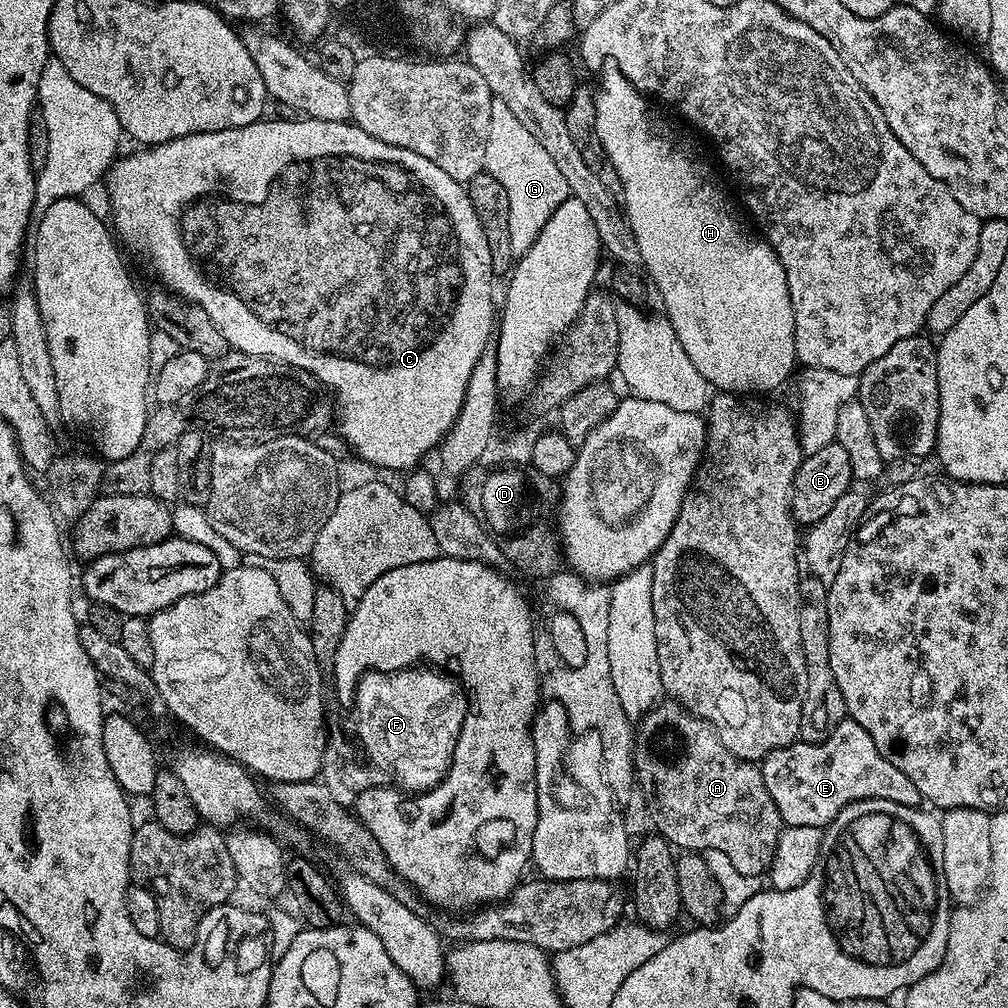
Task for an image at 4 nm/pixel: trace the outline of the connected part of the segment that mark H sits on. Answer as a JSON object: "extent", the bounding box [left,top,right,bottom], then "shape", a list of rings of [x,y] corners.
{"extent":[594,66,798,394],"shape":[[[614,66],[601,71],[599,76],[600,89],[597,87],[594,92],[596,102],[596,133],[602,142],[604,152],[608,156],[608,161],[614,166],[618,188],[624,191],[624,196],[622,195],[622,207],[624,215],[628,218],[628,224],[632,227],[634,238],[638,242],[640,264],[646,273],[647,279],[650,281],[651,287],[655,291],[656,288],[660,291],[660,300],[664,303],[664,308],[662,308],[663,315],[667,316],[671,322],[674,334],[678,334],[678,342],[682,342],[682,350],[686,350],[686,354],[690,354],[690,362],[694,362],[694,366],[698,366],[698,374],[702,374],[702,378],[706,383],[720,392],[768,394],[764,392],[772,392],[775,388],[782,387],[787,382],[788,375],[792,372],[792,367],[797,367],[798,361],[796,358],[796,347],[794,346],[794,310],[790,302],[790,290],[788,289],[786,270],[782,270],[782,262],[778,258],[778,254],[768,245],[767,240],[757,235],[747,223],[744,225],[728,209],[728,200],[720,193],[720,188],[716,185],[715,174],[700,161],[699,154],[662,117],[656,116],[655,110],[648,105],[651,104],[649,97],[645,96],[642,92],[637,92],[634,85]]]}

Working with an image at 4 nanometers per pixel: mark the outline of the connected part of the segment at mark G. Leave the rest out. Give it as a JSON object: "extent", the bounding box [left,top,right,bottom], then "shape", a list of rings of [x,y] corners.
{"extent":[484,99,569,254],"shape":[[[493,99],[490,106],[490,134],[486,134],[486,158],[484,171],[490,173],[506,189],[510,198],[510,246],[513,253],[522,254],[536,241],[542,226],[554,214],[562,202],[569,199],[568,183],[558,171],[558,166],[550,159],[550,154],[542,150],[542,145],[534,139],[534,134],[514,118],[506,102]]]}

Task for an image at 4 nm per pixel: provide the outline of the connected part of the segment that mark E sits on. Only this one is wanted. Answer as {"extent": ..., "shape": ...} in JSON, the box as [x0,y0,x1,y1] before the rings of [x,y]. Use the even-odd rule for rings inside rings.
{"extent":[759,718,922,830],"shape":[[[845,718],[819,742],[797,742],[774,750],[764,757],[759,770],[766,782],[766,790],[770,790],[770,798],[774,798],[774,806],[778,806],[781,821],[790,828],[814,826],[823,830],[844,811],[846,805],[856,800],[885,800],[911,808],[917,807],[922,800],[918,786],[914,786],[914,782],[910,782],[910,778],[906,778],[906,774],[902,774],[894,762],[882,758],[878,746],[874,746],[874,738],[870,738],[870,734],[866,734],[866,730],[862,730],[862,726],[851,718]]]}

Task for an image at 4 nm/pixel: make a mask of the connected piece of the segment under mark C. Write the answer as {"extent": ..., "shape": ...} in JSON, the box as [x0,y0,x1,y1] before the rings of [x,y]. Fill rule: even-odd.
{"extent":[106,118,494,473],"shape":[[[261,118],[255,124],[231,128],[230,130],[218,130],[217,132],[195,132],[182,138],[174,138],[170,142],[153,144],[141,147],[140,152],[132,152],[129,156],[121,155],[112,161],[111,167],[106,173],[108,182],[108,204],[112,207],[111,227],[118,237],[119,243],[125,249],[133,248],[140,256],[148,259],[150,267],[156,271],[156,276],[161,285],[171,293],[196,304],[202,310],[206,310],[213,322],[216,323],[219,332],[227,335],[227,341],[233,349],[244,352],[245,357],[267,357],[270,360],[280,361],[290,367],[299,368],[308,372],[316,382],[325,388],[333,388],[336,391],[335,403],[338,405],[338,422],[340,418],[340,436],[365,460],[376,468],[389,468],[392,472],[407,473],[415,469],[420,459],[428,451],[435,449],[444,436],[454,426],[458,418],[458,410],[462,408],[462,398],[466,392],[466,382],[470,380],[470,374],[478,362],[480,355],[487,347],[488,334],[494,328],[494,308],[492,312],[492,263],[490,262],[490,246],[486,246],[486,234],[482,234],[482,222],[478,222],[478,214],[474,214],[474,206],[470,202],[465,185],[461,181],[450,178],[446,170],[434,166],[434,162],[422,158],[422,154],[414,154],[414,150],[402,150],[398,146],[390,146],[362,130],[358,125],[343,120],[309,120],[307,118],[292,118],[296,120],[284,120],[285,118]]]}

